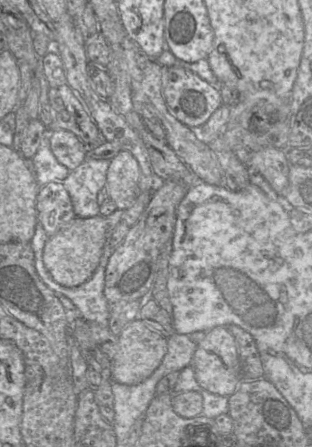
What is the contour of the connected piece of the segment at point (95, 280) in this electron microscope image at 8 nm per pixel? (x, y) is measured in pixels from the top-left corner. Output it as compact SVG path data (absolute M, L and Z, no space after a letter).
M116 209L107 218L106 243L99 265L91 278L75 288L63 289L63 296L72 301L76 313L88 322L95 322L108 327L110 305L104 296L105 270L115 249L109 245L109 239L117 224L121 221L124 210Z

